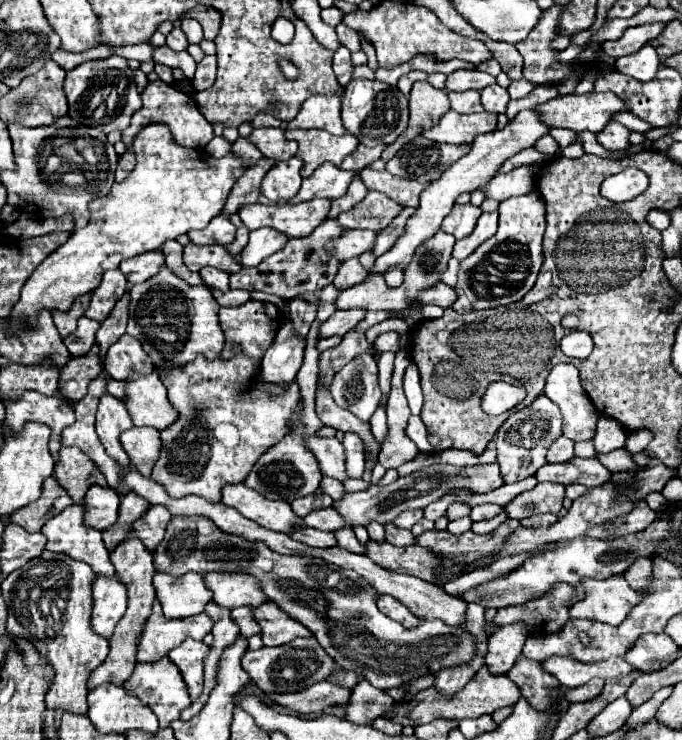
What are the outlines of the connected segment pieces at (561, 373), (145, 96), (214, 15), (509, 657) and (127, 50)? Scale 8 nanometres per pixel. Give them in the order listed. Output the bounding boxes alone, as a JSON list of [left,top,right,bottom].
[[544,364,598,442],[138,80,214,148],[182,6,220,40],[486,624,528,676],[114,42,152,62]]

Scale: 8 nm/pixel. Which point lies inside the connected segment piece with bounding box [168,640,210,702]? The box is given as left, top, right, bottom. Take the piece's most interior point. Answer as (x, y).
(189, 657)

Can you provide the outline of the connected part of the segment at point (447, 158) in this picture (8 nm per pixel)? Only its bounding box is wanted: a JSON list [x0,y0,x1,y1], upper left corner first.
[386,136,470,184]

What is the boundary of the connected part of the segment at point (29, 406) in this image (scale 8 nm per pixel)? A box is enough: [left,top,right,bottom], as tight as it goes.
[4,392,74,460]

